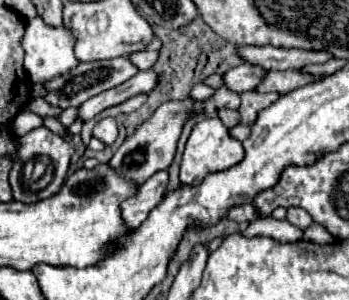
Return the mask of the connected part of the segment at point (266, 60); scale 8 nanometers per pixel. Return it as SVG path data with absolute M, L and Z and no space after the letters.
M239 47L239 55L247 59L247 63L253 65L261 65L265 71L283 71L283 69L301 69L307 65L315 65L315 63L327 63L329 59L333 59L333 55L329 51L303 51L303 49L283 49L283 47Z

